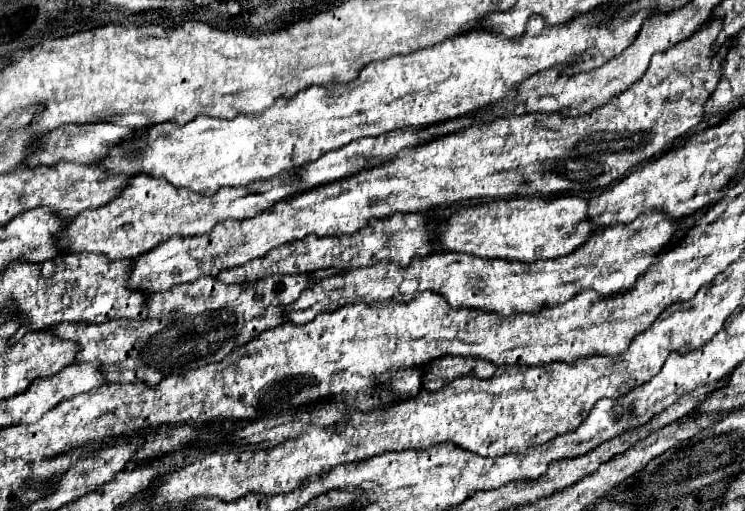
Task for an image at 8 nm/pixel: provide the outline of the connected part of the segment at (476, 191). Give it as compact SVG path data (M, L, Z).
M715 18L707 24L701 26L699 32L695 32L689 40L683 40L681 44L673 46L671 50L665 50L665 52L657 52L653 58L651 58L651 66L647 68L645 76L635 82L631 88L627 88L625 92L621 92L619 96L613 96L607 104L603 104L601 108L595 108L593 112L587 112L585 116L537 116L537 114L525 114L525 116L509 116L509 118L499 118L495 122L489 122L489 124L483 124L483 126L473 126L473 128L467 128L463 132L457 132L457 134L449 134L449 136L443 136L435 142L429 142L425 146L419 146L419 148L411 148L411 150L401 150L399 156L395 160L389 160L389 162L383 162L375 168L369 168L369 170L363 170L359 172L357 176L351 176L347 180L337 180L337 182L329 182L325 186L319 186L315 190L309 190L309 192L303 192L291 200L283 200L279 204L275 204L273 210L269 212L263 212L263 214L257 214L253 218L245 218L245 220L225 220L221 224L217 224L209 234L205 236L187 236L185 240L181 240L181 236L173 236L169 238L167 242L161 242L157 244L151 252L139 256L135 260L135 266L133 266L133 272L129 276L129 288L141 288L145 292L165 292L169 290L173 284L181 284L181 282L193 282L197 280L197 276L217 276L217 272L221 270L229 270L229 268L235 268L235 266L241 266L241 264L247 264L249 260L255 260L255 258L261 258L265 256L265 252L269 252L271 248L275 246L281 246L281 244L287 244L289 240L301 240L309 234L315 234L315 236L345 236L345 234L353 234L361 228L367 226L367 222L371 218L385 218L385 216L391 216L391 214L397 214L397 212L427 212L435 206L441 206L441 204L447 204L447 202L461 202L461 200L471 200L471 198L511 198L511 196L533 196L533 194L561 194L561 192L575 192L575 190L597 190L597 188L605 188L609 186L611 182L623 178L633 166L641 164L641 162L647 162L651 160L653 156L659 156L665 146L669 146L669 142L673 144L677 138L681 138L683 134L689 134L689 130L697 128L705 116L705 102L709 100L709 96L713 94L713 88L717 88L719 80L721 80L721 56L725 56L725 44L729 44L727 40L713 48L717 36L719 36L719 30L721 30L721 18Z

